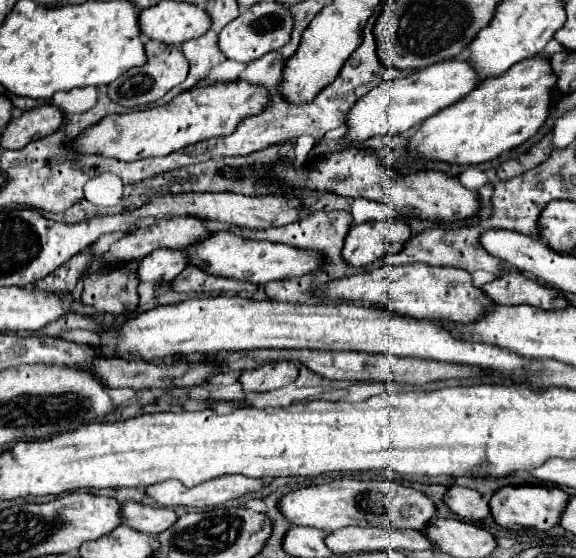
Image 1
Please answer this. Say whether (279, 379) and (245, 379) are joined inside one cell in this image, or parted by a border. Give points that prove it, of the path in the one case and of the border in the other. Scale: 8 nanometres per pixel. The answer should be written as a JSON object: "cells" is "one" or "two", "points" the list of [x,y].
{"cells":"one","points":[[261,388]]}

